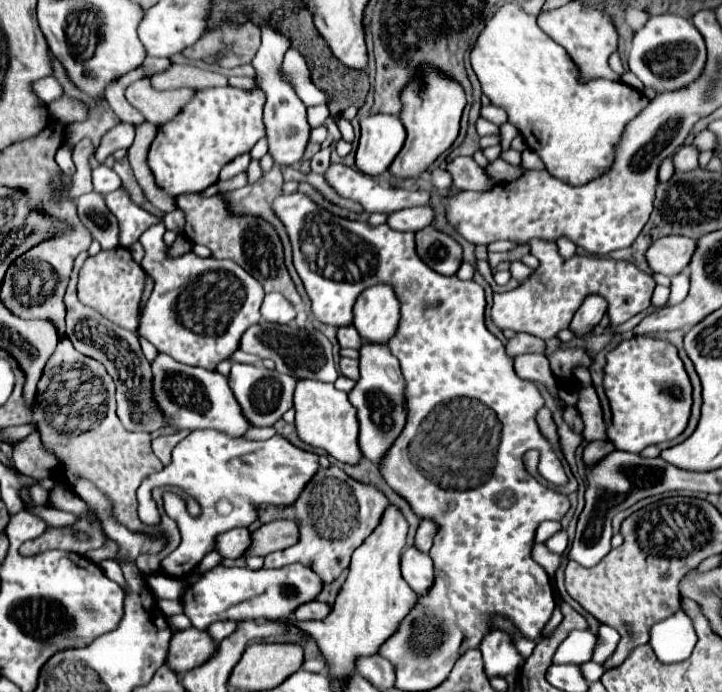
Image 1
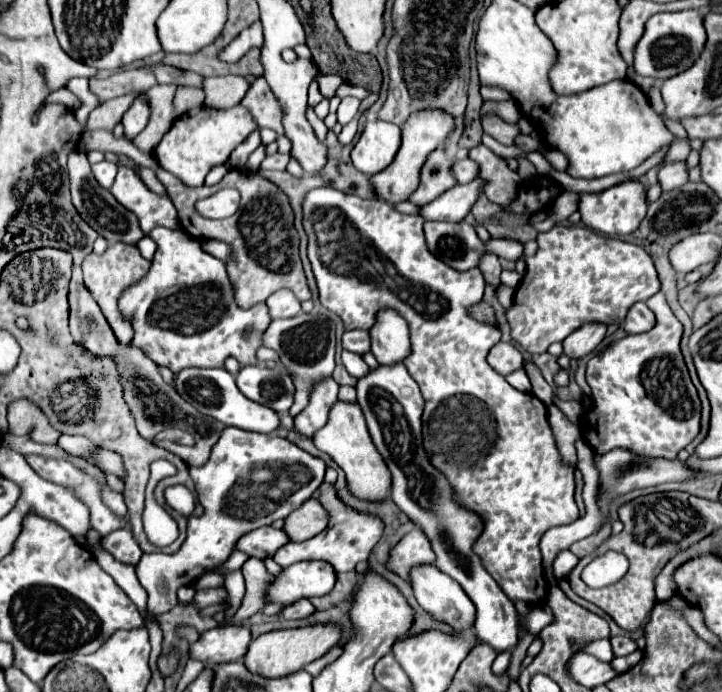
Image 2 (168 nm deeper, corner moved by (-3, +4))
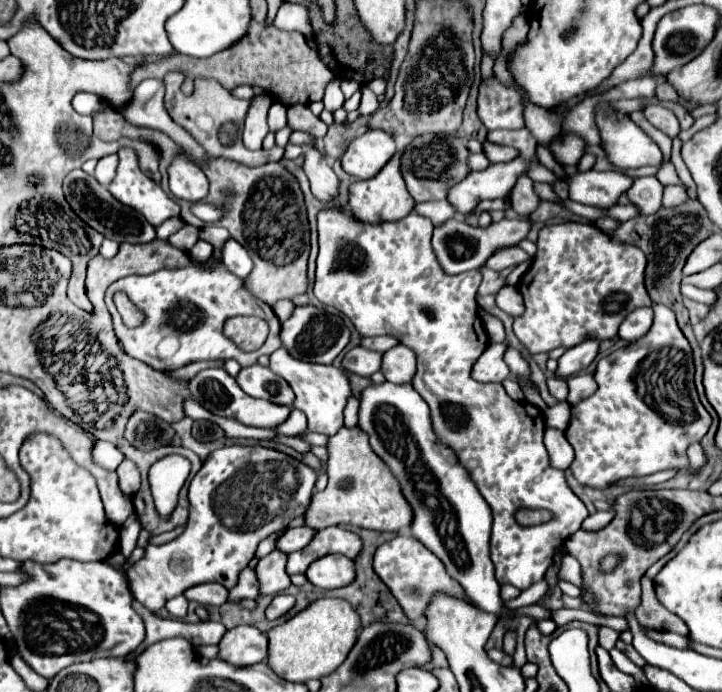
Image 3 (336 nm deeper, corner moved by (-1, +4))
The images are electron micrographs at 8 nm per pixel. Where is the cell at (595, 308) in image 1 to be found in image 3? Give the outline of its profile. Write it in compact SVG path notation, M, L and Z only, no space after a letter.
M582 341L580 345L574 345L572 349L566 349L566 353L558 359L558 375L572 375L580 369L588 367L594 357L598 355L598 341Z

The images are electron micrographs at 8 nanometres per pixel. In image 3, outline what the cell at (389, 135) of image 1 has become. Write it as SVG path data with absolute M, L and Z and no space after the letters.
M370 129L348 145L342 157L342 167L358 179L370 179L390 161L394 153L394 137L380 129Z

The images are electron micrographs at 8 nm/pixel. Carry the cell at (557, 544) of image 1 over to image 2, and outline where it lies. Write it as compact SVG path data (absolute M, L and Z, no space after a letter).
M562 551L558 557L556 557L556 561L554 561L554 575L558 577L558 579L566 579L572 571L574 571L574 567L578 565L578 557L576 555L572 555L570 551Z

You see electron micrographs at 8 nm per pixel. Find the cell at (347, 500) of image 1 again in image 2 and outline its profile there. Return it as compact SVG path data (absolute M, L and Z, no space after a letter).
M322 483L320 487L320 501L322 505L328 509L330 513L330 525L326 531L318 533L316 537L302 541L302 543L290 543L284 545L282 549L278 549L278 553L274 555L274 561L280 567L288 567L292 563L298 561L310 561L310 559L322 559L322 561L330 561L334 565L336 571L354 571L358 567L358 563L366 561L372 547L378 543L380 535L382 535L382 521L378 521L376 517L364 515L364 513L352 513L348 507L344 507L344 503L336 497L336 491L332 485Z

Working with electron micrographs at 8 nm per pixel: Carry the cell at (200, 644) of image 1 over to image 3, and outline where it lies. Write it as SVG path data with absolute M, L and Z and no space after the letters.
M238 625L226 631L218 647L218 659L228 661L236 667L244 667L260 663L266 657L268 639L252 625Z

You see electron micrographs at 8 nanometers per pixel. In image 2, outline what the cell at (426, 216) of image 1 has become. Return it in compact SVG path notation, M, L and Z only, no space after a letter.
M476 177L472 183L454 185L452 189L442 193L442 197L434 199L430 205L424 205L420 209L420 215L426 221L462 221L478 201L482 187L484 181L480 177Z

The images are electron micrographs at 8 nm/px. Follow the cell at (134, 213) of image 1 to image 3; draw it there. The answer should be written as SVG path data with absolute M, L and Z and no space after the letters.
M120 149L120 151L118 151L118 157L120 157L118 173L116 173L114 181L108 185L108 191L110 191L120 203L124 203L124 205L140 211L140 213L146 217L146 221L148 221L150 225L154 225L154 227L158 227L160 223L164 223L164 221L170 219L170 217L178 217L178 215L180 215L180 205L178 205L174 199L170 199L170 197L160 189L158 183L154 183L152 179L148 179L148 177L140 171L138 159L136 159L136 155L134 155L132 149Z

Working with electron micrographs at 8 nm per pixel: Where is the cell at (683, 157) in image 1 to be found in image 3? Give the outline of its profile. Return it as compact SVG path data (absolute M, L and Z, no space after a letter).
M640 177L628 189L630 201L640 207L642 215L658 211L662 207L662 195L664 195L664 185L656 177Z

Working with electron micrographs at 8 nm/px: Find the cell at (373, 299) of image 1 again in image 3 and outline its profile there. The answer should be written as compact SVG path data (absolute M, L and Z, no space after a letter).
M396 345L382 353L382 367L386 381L410 383L416 373L416 355L406 345Z

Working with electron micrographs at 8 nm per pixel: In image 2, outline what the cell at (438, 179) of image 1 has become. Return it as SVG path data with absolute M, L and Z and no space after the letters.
M472 159L456 161L454 163L454 175L458 177L458 183L470 183L472 179L478 177L478 163Z

